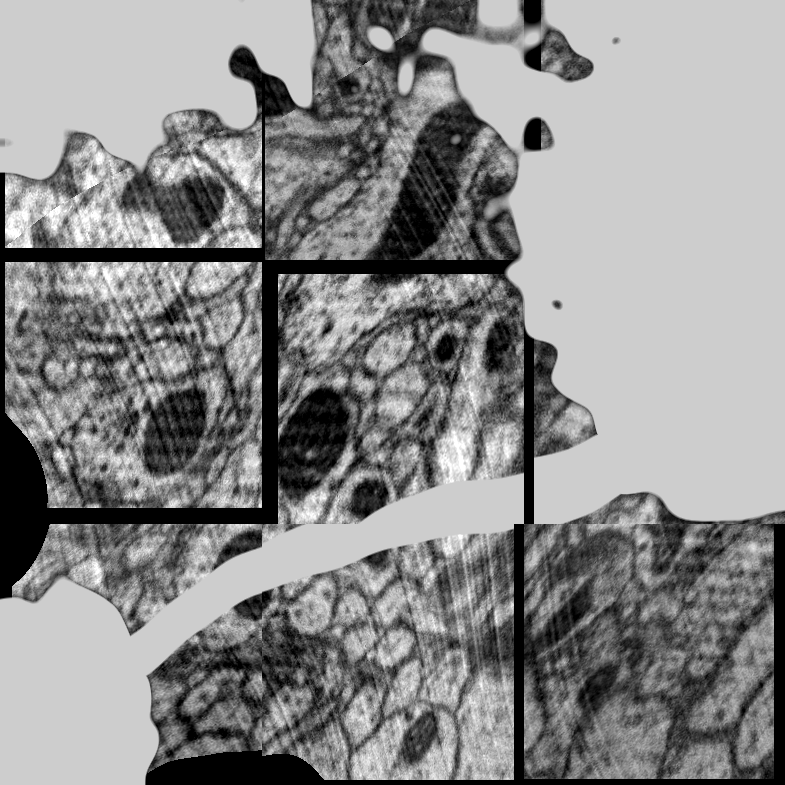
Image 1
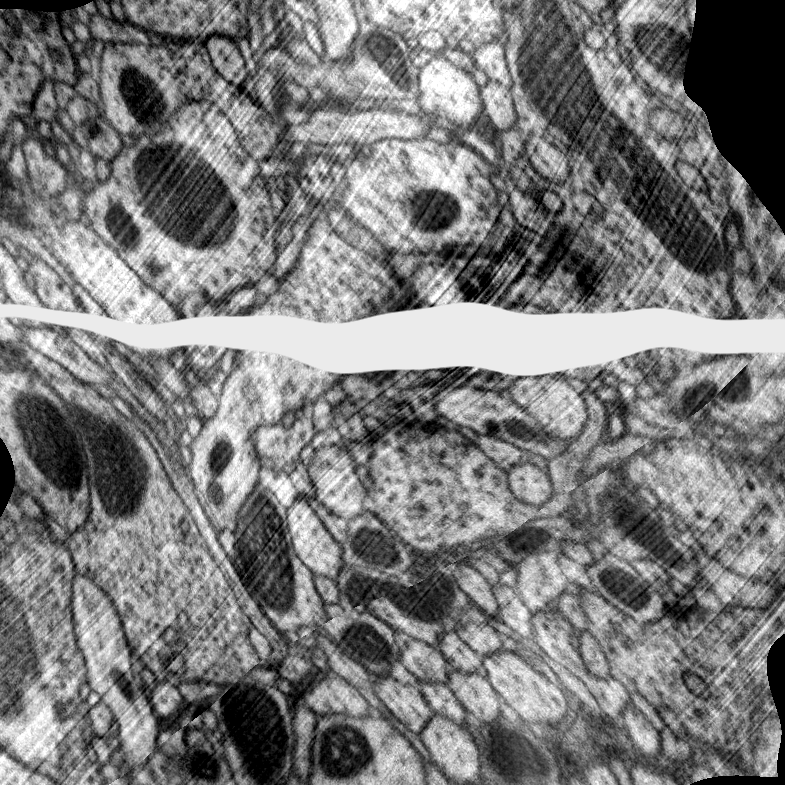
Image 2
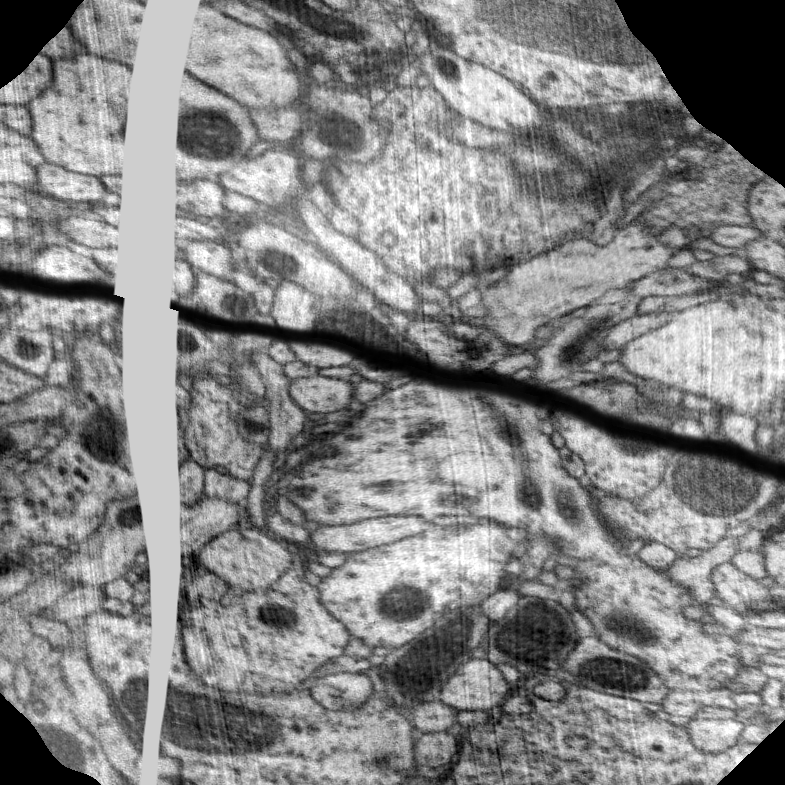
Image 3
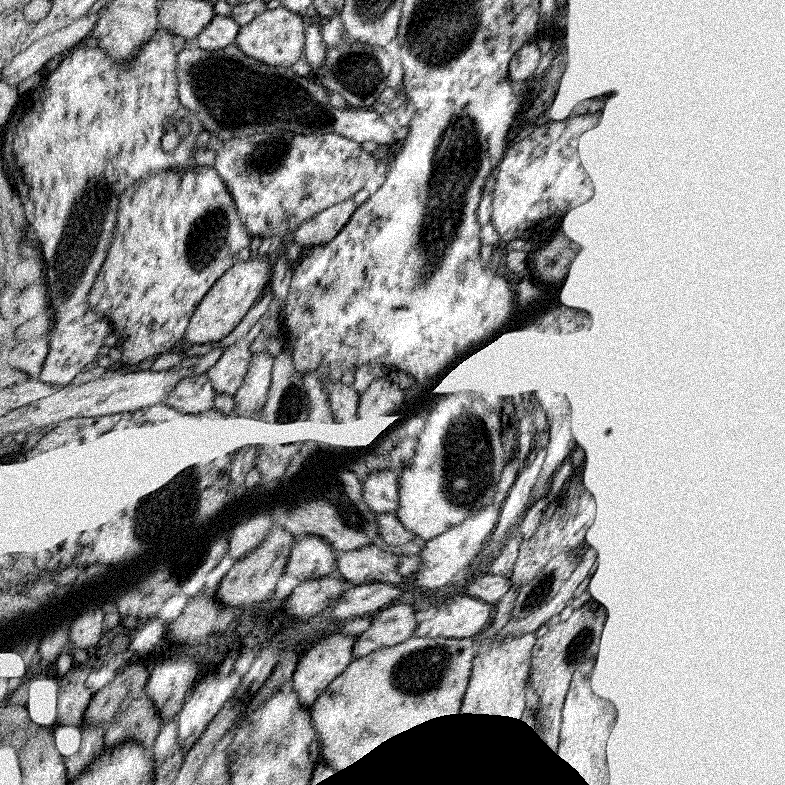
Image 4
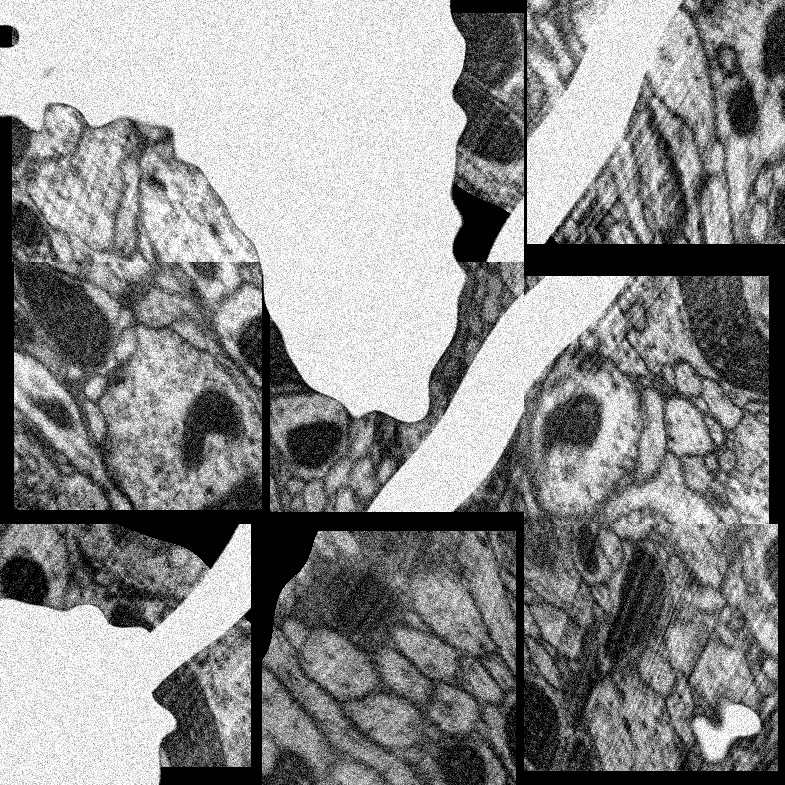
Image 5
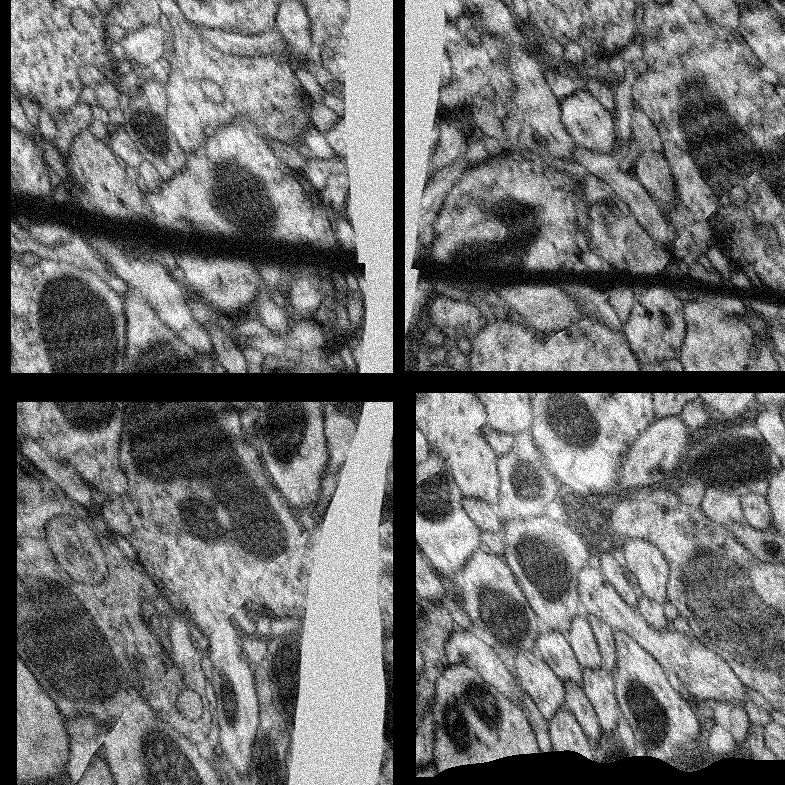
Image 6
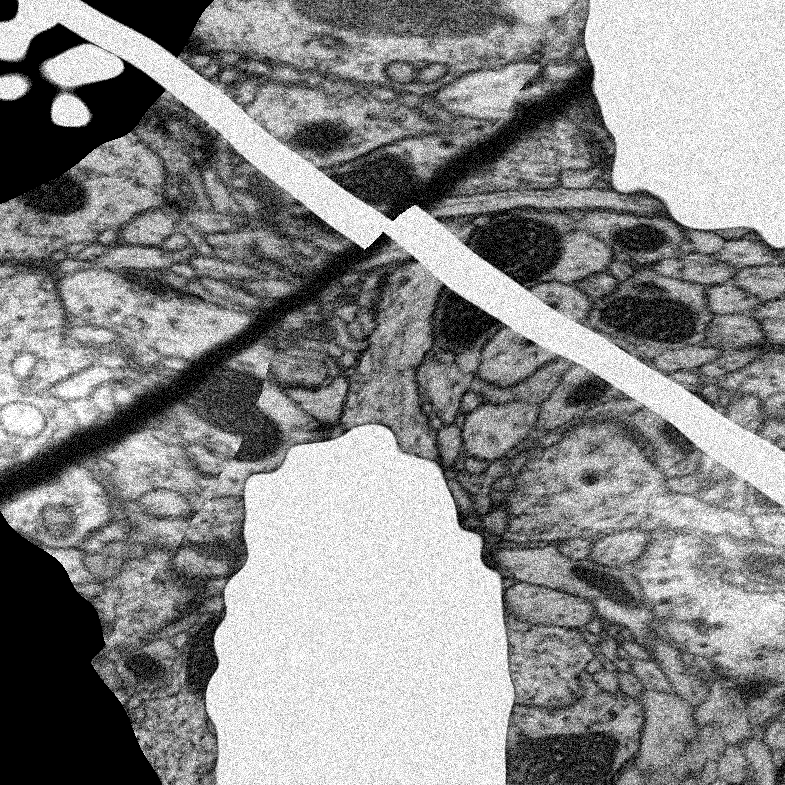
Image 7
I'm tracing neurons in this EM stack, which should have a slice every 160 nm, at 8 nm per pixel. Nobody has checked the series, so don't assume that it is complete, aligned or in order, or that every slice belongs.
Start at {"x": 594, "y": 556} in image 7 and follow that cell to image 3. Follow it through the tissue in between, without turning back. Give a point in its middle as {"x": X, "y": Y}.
{"x": 189, "y": 482}

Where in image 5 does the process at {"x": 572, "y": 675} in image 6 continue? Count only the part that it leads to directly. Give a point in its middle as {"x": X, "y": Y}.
{"x": 455, "y": 709}

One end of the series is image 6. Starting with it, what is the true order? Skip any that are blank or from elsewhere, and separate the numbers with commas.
6, 5, 2, 7, 3, 4, 1

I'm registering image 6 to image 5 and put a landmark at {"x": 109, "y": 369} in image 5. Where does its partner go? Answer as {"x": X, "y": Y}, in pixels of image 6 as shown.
{"x": 281, "y": 623}

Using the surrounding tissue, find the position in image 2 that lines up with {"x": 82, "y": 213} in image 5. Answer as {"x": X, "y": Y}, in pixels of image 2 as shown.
{"x": 123, "y": 75}

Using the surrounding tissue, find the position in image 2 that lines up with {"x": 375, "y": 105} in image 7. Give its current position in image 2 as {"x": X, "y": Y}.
{"x": 63, "y": 513}

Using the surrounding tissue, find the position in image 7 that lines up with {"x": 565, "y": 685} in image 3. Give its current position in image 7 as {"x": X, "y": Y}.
{"x": 191, "y": 699}

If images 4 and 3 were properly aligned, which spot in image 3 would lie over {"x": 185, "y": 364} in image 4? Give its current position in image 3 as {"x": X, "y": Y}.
{"x": 190, "y": 538}

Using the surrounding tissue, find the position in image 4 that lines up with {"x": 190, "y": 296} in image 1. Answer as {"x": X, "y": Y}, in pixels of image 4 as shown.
{"x": 190, "y": 337}

